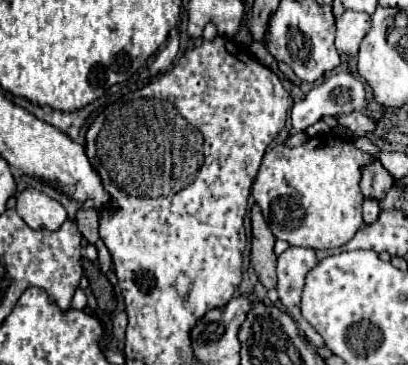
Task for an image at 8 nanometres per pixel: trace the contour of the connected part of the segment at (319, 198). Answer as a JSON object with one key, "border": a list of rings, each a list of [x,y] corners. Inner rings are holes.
{"border":[[[312,137],[308,139],[304,145],[300,147],[286,147],[286,145],[276,145],[272,147],[266,155],[264,155],[264,161],[260,165],[260,171],[258,171],[258,177],[254,181],[254,187],[252,187],[252,195],[256,199],[256,203],[262,207],[262,215],[270,227],[270,231],[274,233],[276,239],[284,239],[288,241],[290,245],[300,245],[300,247],[310,247],[310,249],[336,249],[336,247],[342,247],[348,243],[348,239],[352,239],[352,235],[356,235],[356,231],[362,227],[362,201],[364,201],[364,195],[360,191],[360,167],[364,163],[370,161],[370,155],[356,149],[354,143],[350,141],[342,141],[342,139],[334,139],[334,137]]]}

